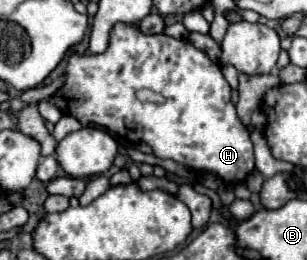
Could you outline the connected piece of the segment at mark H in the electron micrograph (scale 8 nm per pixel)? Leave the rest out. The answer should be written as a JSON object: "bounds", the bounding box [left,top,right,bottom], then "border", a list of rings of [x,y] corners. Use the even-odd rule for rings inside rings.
{"bounds":[48,23,254,185],"border":[[[116,23],[116,27],[112,27],[112,35],[104,53],[70,55],[64,85],[56,89],[54,95],[48,97],[48,101],[54,103],[62,113],[68,113],[70,107],[70,115],[76,117],[84,127],[94,123],[130,143],[144,141],[152,147],[158,159],[174,159],[194,171],[216,173],[226,183],[238,185],[254,169],[252,139],[230,101],[230,85],[226,83],[220,65],[214,63],[204,51],[196,49],[188,39],[174,39],[166,33],[144,35],[138,25]],[[144,87],[162,95],[164,101],[140,101],[136,97],[136,91]]]}

